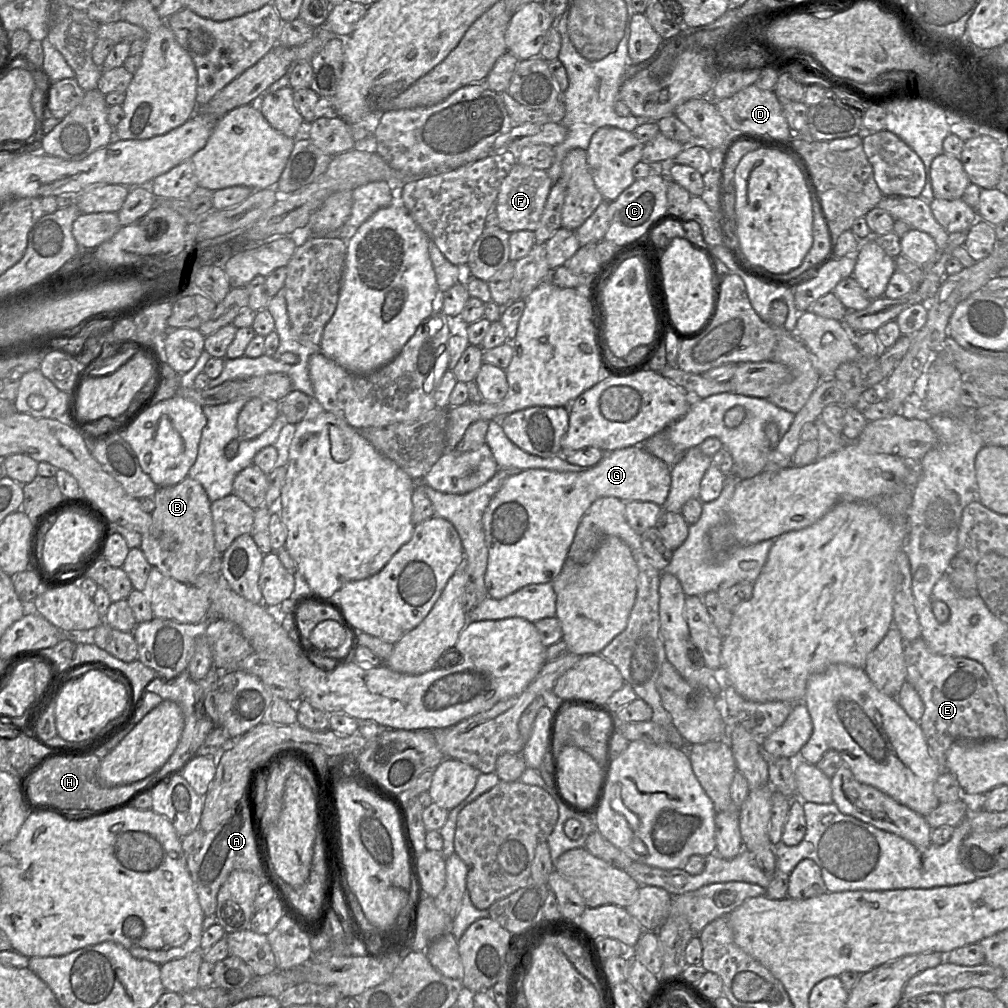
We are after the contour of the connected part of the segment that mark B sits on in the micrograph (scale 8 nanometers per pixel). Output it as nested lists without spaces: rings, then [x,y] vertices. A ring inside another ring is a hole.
[[[190,477],[182,482],[158,488],[153,496],[155,509],[151,513],[150,534],[141,534],[140,549],[148,563],[164,576],[181,583],[193,585],[202,573],[221,573],[221,556],[215,547],[214,528],[211,514],[211,501],[202,485]],[[160,533],[174,534],[177,547],[164,549],[159,542]]]

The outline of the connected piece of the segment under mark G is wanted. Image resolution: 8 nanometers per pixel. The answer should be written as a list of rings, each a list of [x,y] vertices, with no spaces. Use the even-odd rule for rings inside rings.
[[[642,446],[605,452],[595,466],[580,472],[527,469],[512,473],[491,499],[482,518],[488,550],[484,578],[488,597],[502,599],[527,585],[552,583],[566,562],[581,518],[598,498],[615,497],[624,502],[648,501],[662,507],[668,497],[670,485],[671,467]]]

